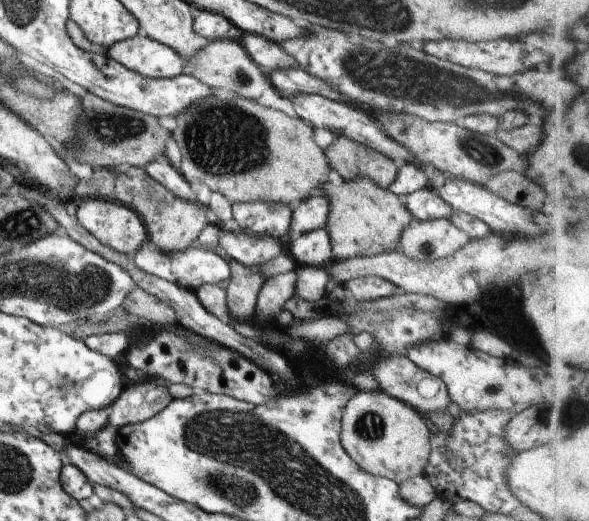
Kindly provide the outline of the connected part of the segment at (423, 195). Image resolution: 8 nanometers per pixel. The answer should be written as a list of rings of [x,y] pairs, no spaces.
[[[425,186],[401,197],[414,220],[449,219],[452,208],[431,188]]]

